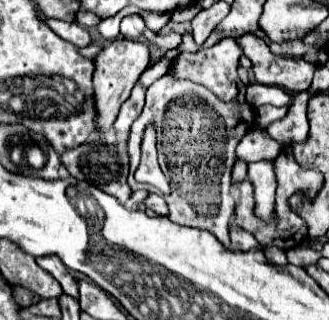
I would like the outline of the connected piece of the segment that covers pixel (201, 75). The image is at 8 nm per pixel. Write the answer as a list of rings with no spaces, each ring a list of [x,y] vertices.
[[[228,37],[228,39],[220,39],[216,45],[212,45],[208,49],[200,49],[196,53],[182,53],[174,61],[174,65],[170,67],[168,73],[176,75],[176,79],[190,79],[190,81],[206,85],[222,101],[242,101],[244,93],[246,93],[246,87],[236,73],[240,57],[242,57],[240,45],[236,43],[236,39]]]

